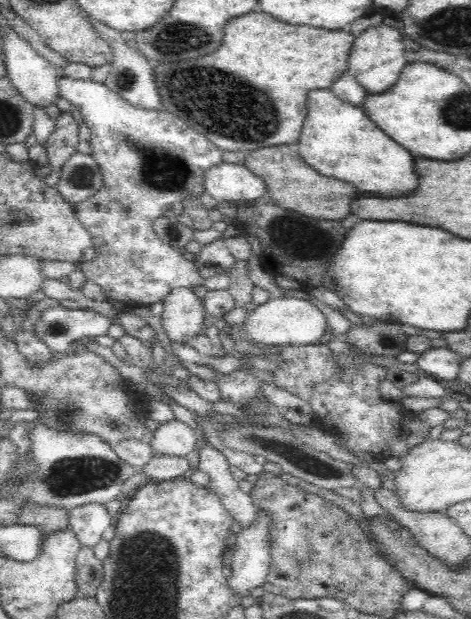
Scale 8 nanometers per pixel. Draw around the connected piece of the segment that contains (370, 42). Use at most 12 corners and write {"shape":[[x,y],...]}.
{"shape":[[386,24],[354,39],[348,73],[367,94],[407,65],[404,36]]}

